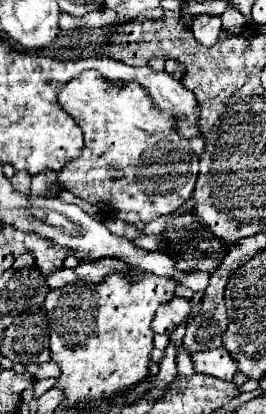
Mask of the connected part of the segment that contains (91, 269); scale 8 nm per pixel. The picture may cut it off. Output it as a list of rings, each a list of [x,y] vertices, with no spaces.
[[[101,257],[101,259],[95,259],[95,261],[79,261],[79,265],[73,269],[81,279],[85,281],[91,281],[91,283],[99,283],[99,279],[103,279],[103,275],[107,275],[107,271],[111,269],[127,269],[129,265],[125,263],[119,263],[119,259],[111,259],[111,257]]]

